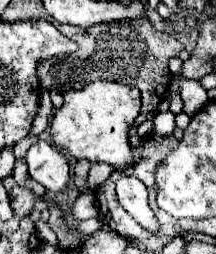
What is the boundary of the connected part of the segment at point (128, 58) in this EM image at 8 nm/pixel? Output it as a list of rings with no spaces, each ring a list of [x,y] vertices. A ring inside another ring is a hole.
[[[146,16],[128,22],[112,22],[112,24],[98,24],[92,28],[78,28],[68,26],[52,20],[52,24],[66,36],[74,38],[80,44],[80,50],[74,56],[54,56],[54,60],[46,60],[38,64],[38,78],[42,90],[80,90],[94,80],[108,80],[136,86],[142,92],[142,108],[136,124],[142,124],[150,112],[162,102],[170,86],[170,72],[168,72],[168,58],[178,56],[182,44],[166,34],[158,32]]]

